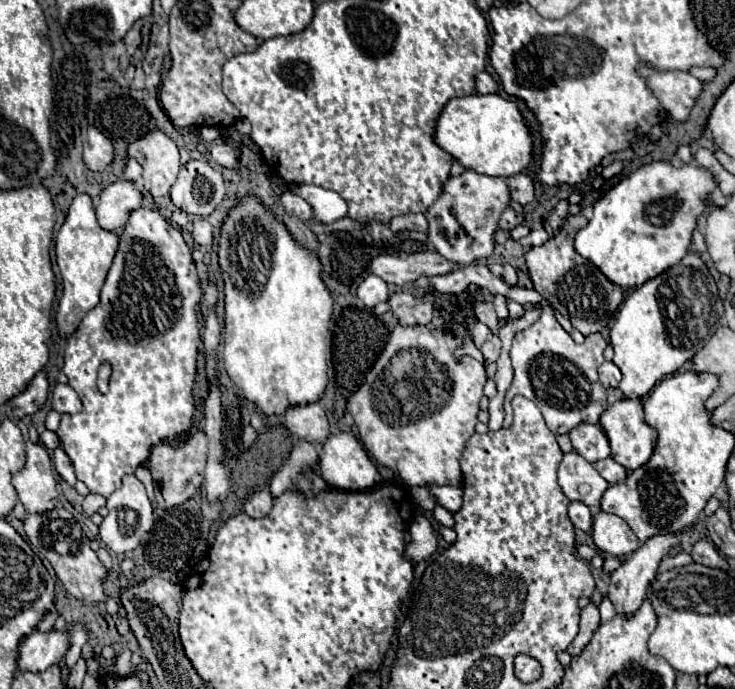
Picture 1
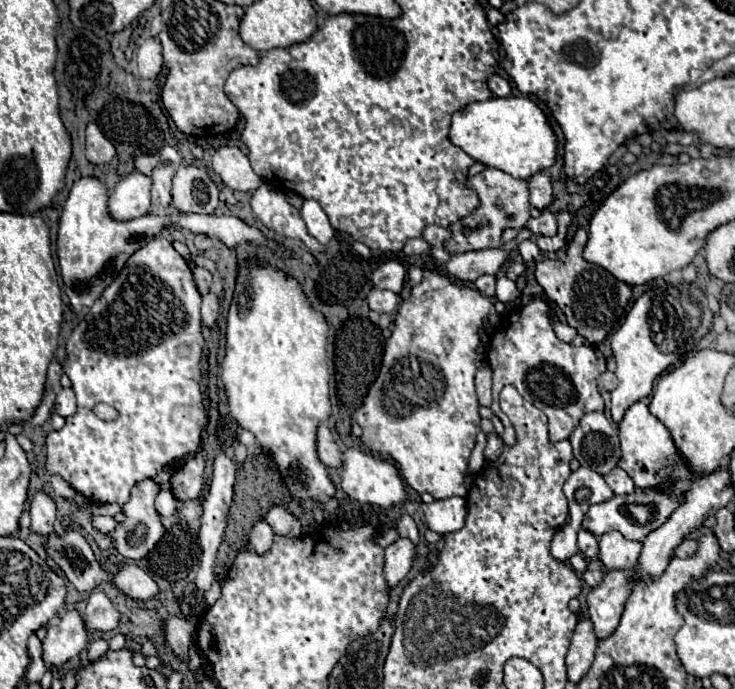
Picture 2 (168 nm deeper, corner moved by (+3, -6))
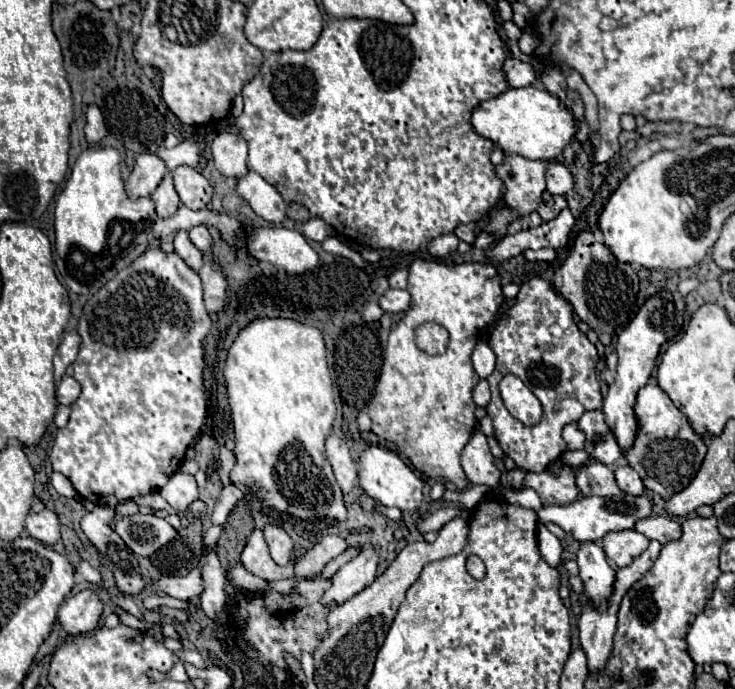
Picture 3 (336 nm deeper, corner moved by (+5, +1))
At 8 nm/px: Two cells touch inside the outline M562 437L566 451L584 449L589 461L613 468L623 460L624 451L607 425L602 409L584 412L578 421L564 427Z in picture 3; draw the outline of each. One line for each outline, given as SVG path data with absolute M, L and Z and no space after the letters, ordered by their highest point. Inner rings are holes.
M602 409L587 410L576 424L584 434L584 451L587 452L589 461L613 468L623 460L624 451L607 425Z
M572 422L572 424L568 424L564 427L562 437L566 442L566 451L584 449L584 434L579 431L579 427L576 422Z

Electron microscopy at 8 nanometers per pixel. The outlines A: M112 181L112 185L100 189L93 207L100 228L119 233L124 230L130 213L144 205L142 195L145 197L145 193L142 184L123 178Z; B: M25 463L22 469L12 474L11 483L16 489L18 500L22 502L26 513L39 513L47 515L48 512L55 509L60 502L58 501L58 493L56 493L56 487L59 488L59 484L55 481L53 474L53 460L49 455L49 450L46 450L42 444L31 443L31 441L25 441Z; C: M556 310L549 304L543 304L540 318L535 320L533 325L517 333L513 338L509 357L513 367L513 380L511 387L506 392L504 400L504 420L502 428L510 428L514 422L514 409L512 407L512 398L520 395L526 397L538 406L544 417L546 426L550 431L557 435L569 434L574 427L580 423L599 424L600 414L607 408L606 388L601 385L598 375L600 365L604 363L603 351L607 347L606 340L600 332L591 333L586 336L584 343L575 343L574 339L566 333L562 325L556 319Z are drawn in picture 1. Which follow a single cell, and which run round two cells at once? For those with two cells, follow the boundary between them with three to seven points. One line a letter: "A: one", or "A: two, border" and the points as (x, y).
A: one
B: one
C: one

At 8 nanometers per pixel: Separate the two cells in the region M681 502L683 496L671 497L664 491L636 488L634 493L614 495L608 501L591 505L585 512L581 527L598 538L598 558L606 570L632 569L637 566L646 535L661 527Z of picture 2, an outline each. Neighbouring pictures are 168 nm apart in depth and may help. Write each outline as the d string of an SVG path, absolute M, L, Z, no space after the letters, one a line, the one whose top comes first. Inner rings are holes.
M636 488L634 493L628 495L614 495L613 498L603 503L591 505L581 527L592 533L595 538L600 538L611 530L619 531L625 539L631 541L643 541L646 535L658 529L669 519L673 511L683 502L683 496L671 497L660 490L648 490Z
M611 530L598 538L598 558L606 570L635 568L643 548L642 542L625 539L619 531Z

